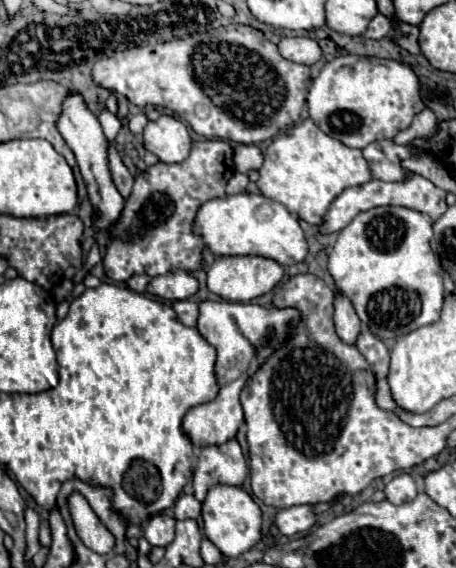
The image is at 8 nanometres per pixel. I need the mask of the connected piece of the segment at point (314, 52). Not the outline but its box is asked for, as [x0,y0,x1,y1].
[278,37,322,65]

